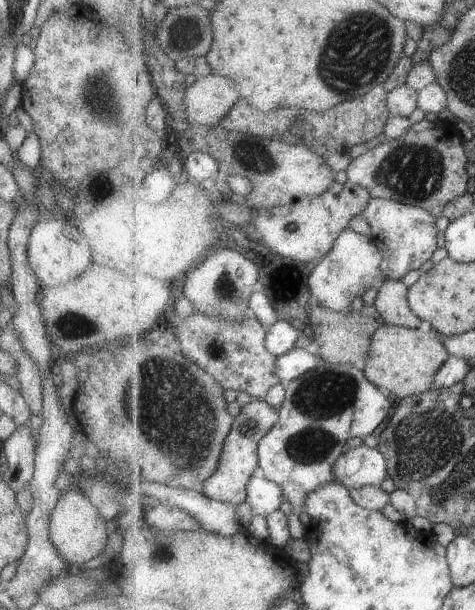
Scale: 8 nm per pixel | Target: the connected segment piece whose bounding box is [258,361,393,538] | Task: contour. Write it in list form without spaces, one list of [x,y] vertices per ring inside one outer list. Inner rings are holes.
[[[327,361],[286,383],[285,391],[279,422],[259,443],[260,467],[269,480],[283,484],[293,506],[289,515],[292,538],[305,538],[307,531],[300,516],[307,494],[335,481],[333,468],[347,451],[347,440],[373,434],[391,414],[393,401],[386,390],[367,378],[363,367]]]

